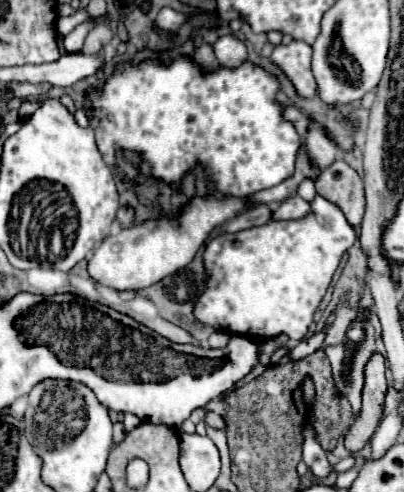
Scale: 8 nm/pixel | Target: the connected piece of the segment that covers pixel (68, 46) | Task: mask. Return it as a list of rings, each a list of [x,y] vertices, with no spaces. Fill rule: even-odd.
[[[87,20],[87,22],[83,22],[83,24],[79,24],[71,34],[67,34],[65,36],[65,50],[67,52],[79,52],[81,48],[83,48],[83,40],[85,40],[85,36],[87,36],[87,32],[93,28],[93,24],[95,22],[91,22],[91,20]]]

